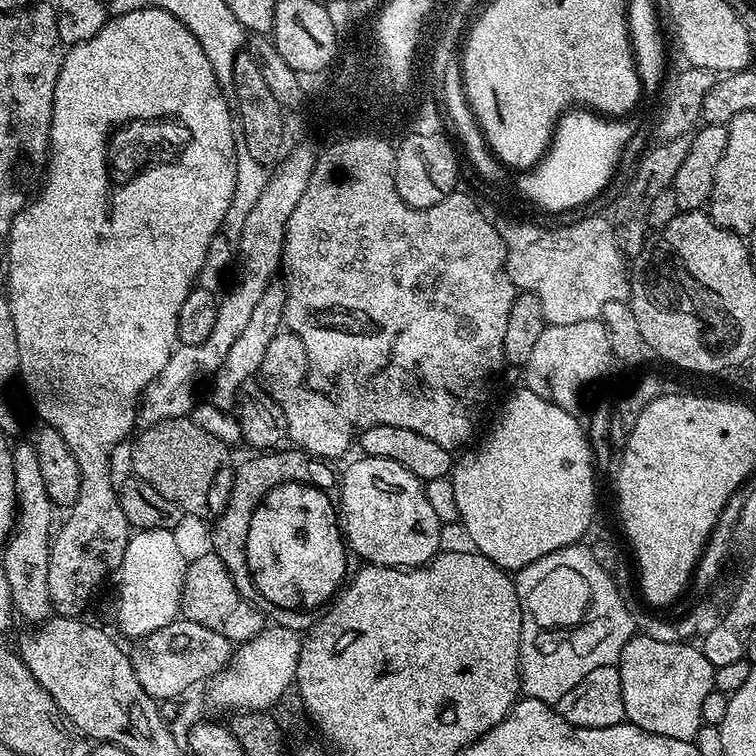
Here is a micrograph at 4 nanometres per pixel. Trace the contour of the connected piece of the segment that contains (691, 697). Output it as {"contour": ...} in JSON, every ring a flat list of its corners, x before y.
{"contour":[[641,634,633,635,622,650,618,661,622,678,622,700,624,702,624,719,627,723,638,726,650,734,666,738,693,741,702,725,704,703,708,695,713,695,716,669,705,658,703,651,695,643,656,642]]}

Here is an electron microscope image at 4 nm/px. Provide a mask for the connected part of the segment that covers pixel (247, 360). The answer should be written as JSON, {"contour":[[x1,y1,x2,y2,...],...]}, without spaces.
{"contour":[[279,283,269,284,252,309,251,317,245,325,244,331,239,335,232,346,226,360,213,377,212,395,210,401,217,408,224,411,231,411,239,401,241,392,245,384,249,383,258,373,262,366,262,361,266,358,267,347,281,331,284,321,285,292]]}

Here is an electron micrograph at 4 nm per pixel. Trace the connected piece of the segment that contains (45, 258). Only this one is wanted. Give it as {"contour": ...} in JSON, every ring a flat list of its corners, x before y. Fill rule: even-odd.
{"contour":[[140,6,133,12,124,12,121,16,113,15,108,23,90,38,81,44,71,45,64,53,62,70,58,74,58,82,54,86,54,106,52,107,52,121,49,124,48,141,50,151,46,156,46,173,43,175,42,187,39,189,40,197,33,199,24,205,17,212,14,222,8,227,6,243,8,243,8,254,6,254,7,270,11,277,11,293,7,296,10,302,10,314,14,314,14,334,18,334,18,354,20,355,20,375,19,379,24,380,24,388,28,391,28,396,32,399,32,404,36,407,38,415,44,419,43,423,47,427,58,430,62,438,66,438,66,446,70,446,70,454,78,458,78,470,80,471,80,497,70,505,72,512,68,516,68,521,55,533,51,541,51,552,49,554,49,603,52,610,58,616,74,616,77,618,85,615,84,611,88,608,88,603,92,600,92,595,104,584,104,579,110,577,117,571,126,553,128,540,130,537,130,525,126,514,122,514,120,505,119,491,112,488,112,447,120,444,124,439,133,435,132,426,137,425,137,409,144,389,155,380,166,362,170,359,172,352,177,347,177,332,179,330,179,311,185,302,189,292,193,290,198,277,205,271,205,260,208,259,211,247,211,239,215,237,214,229,217,219,220,217,224,208,228,207,228,198,231,195,232,175,235,169,235,146,231,133,231,120,233,109,228,107,227,95,221,91,221,86,215,78,214,70,211,69,210,61,203,53,202,46,199,45,198,38,175,17,168,13,166,9],[134,124,166,124,166,126,176,126,188,132,186,140,174,150,168,152,168,156,160,158,150,158,130,170,122,170,120,178,114,172,114,162,112,162,112,146,114,140,120,132],[102,136,104,136,104,192,96,192,96,200,88,200,88,213,86,210,78,208,78,198,82,196,84,182,86,182,86,172,88,168,96,168,100,160,100,150,102,150],[92,204,100,208,100,212,92,213]]}

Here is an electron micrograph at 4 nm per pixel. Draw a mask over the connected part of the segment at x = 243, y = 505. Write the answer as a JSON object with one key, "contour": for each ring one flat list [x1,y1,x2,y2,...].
{"contour":[[272,450,267,454,253,455,256,456,253,460,248,460,241,468,239,465,235,469,228,505,225,506,212,528,212,551,218,554,218,558,222,558,230,578,234,578,234,584,238,586,242,596,249,600,265,618,271,621,273,625,304,634,316,625,318,617,313,612,306,614,306,616,298,616,292,610,280,608,278,602,274,602,272,598,266,598,266,594,258,588,258,582,256,582,254,572,252,572,252,522,254,522,256,514,264,506,268,506,266,504,268,486,274,486,274,484,282,482,284,478,286,480,288,478,300,478,300,480,308,480,314,484,316,482,330,484,330,482,338,482,338,476,335,471,328,469,331,467,325,461,315,456,309,456,306,452,299,450,280,451,284,450]]}

